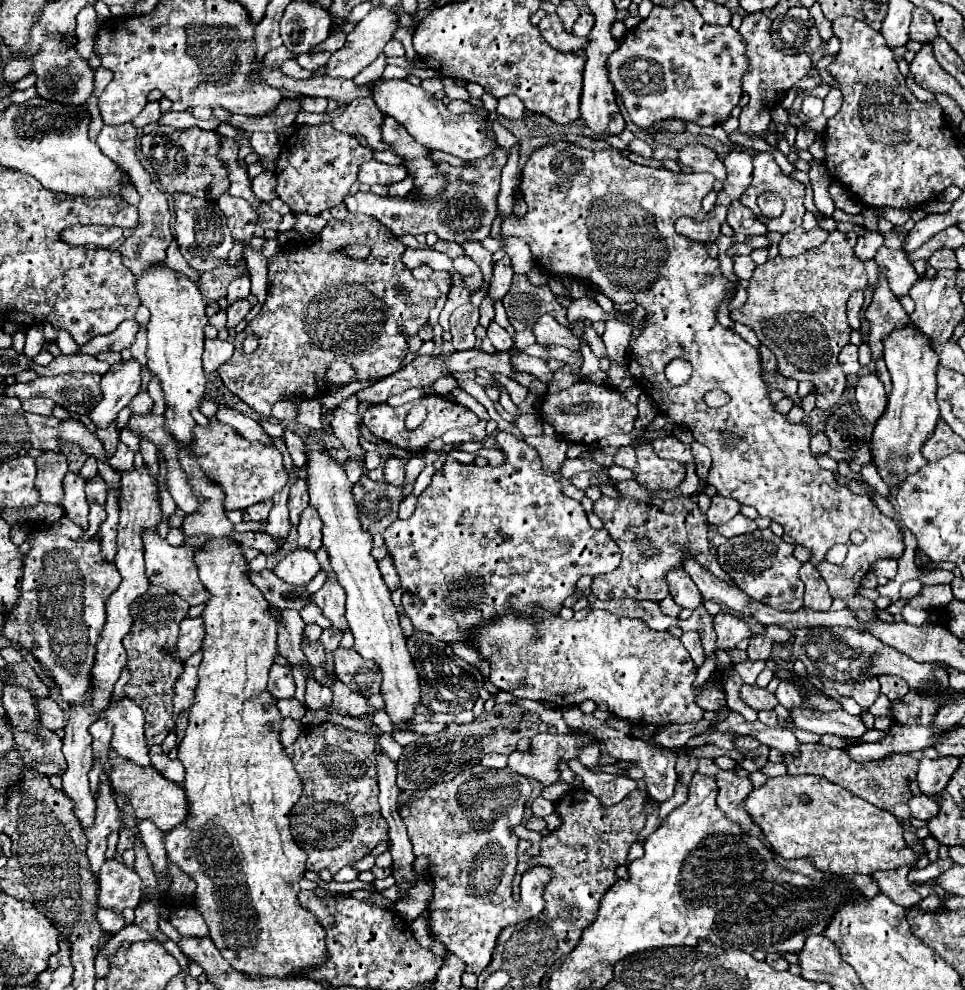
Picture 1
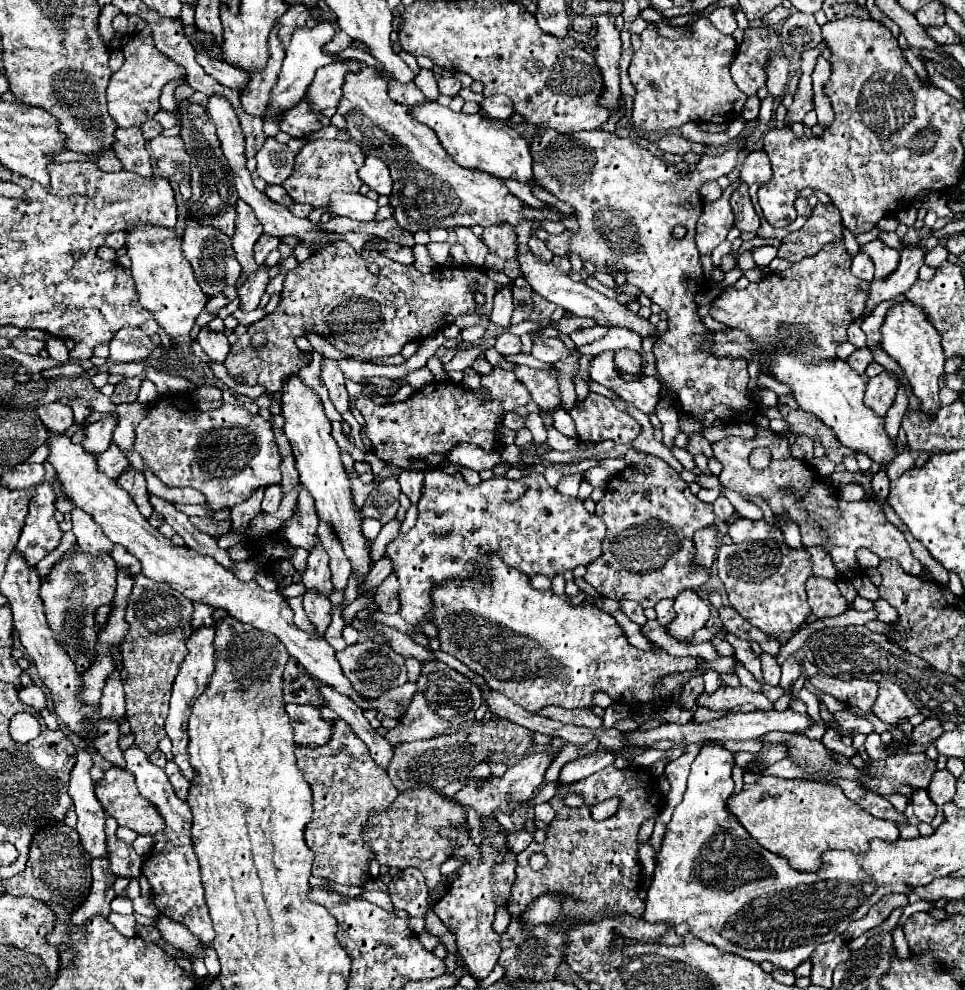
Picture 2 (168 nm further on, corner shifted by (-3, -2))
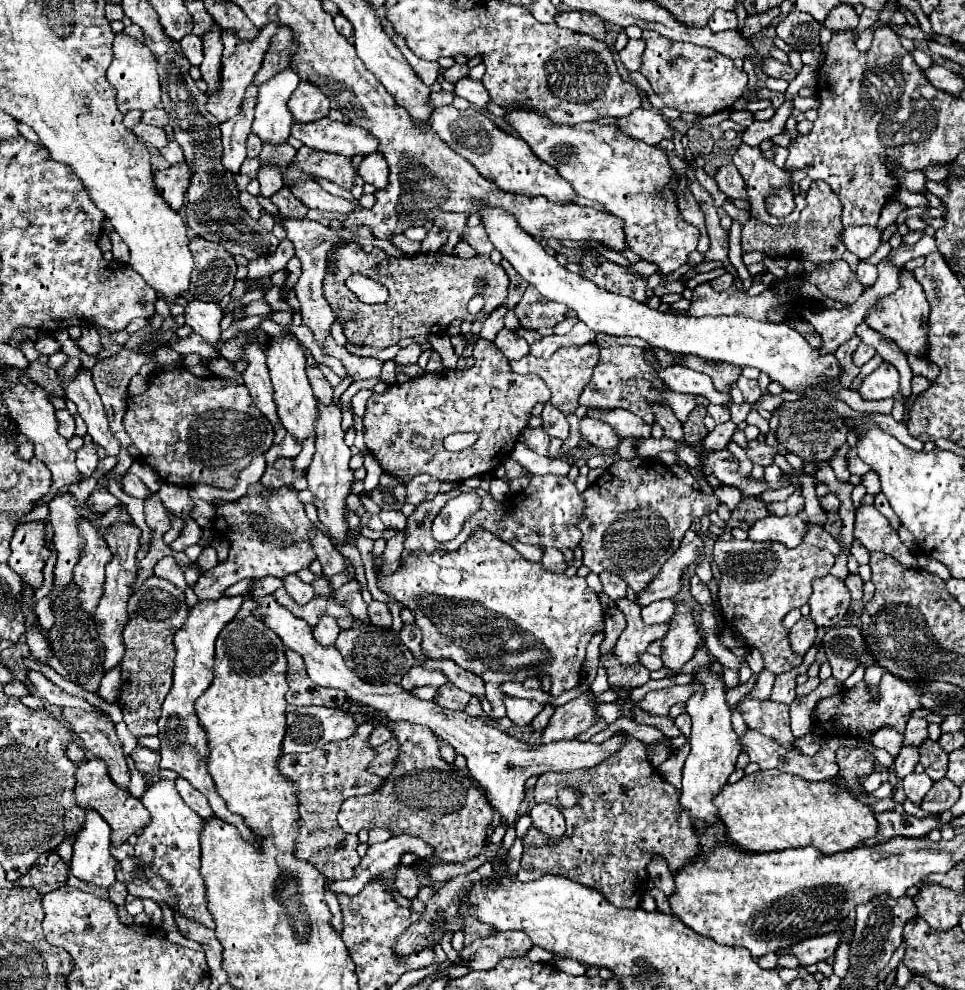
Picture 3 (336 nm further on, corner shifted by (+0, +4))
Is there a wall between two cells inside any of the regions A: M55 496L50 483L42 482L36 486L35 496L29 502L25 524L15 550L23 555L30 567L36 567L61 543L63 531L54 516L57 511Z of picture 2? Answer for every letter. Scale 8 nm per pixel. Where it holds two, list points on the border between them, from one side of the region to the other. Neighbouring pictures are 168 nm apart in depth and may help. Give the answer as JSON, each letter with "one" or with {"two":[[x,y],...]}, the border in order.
{"A":"one"}

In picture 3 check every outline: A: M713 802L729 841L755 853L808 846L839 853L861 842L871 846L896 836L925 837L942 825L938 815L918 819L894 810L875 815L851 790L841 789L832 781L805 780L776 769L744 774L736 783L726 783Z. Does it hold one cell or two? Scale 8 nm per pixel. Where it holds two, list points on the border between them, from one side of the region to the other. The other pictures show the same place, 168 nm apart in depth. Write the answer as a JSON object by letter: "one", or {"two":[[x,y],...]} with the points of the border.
{"A":{"two":[[875,815],[878,829],[865,843]]}}

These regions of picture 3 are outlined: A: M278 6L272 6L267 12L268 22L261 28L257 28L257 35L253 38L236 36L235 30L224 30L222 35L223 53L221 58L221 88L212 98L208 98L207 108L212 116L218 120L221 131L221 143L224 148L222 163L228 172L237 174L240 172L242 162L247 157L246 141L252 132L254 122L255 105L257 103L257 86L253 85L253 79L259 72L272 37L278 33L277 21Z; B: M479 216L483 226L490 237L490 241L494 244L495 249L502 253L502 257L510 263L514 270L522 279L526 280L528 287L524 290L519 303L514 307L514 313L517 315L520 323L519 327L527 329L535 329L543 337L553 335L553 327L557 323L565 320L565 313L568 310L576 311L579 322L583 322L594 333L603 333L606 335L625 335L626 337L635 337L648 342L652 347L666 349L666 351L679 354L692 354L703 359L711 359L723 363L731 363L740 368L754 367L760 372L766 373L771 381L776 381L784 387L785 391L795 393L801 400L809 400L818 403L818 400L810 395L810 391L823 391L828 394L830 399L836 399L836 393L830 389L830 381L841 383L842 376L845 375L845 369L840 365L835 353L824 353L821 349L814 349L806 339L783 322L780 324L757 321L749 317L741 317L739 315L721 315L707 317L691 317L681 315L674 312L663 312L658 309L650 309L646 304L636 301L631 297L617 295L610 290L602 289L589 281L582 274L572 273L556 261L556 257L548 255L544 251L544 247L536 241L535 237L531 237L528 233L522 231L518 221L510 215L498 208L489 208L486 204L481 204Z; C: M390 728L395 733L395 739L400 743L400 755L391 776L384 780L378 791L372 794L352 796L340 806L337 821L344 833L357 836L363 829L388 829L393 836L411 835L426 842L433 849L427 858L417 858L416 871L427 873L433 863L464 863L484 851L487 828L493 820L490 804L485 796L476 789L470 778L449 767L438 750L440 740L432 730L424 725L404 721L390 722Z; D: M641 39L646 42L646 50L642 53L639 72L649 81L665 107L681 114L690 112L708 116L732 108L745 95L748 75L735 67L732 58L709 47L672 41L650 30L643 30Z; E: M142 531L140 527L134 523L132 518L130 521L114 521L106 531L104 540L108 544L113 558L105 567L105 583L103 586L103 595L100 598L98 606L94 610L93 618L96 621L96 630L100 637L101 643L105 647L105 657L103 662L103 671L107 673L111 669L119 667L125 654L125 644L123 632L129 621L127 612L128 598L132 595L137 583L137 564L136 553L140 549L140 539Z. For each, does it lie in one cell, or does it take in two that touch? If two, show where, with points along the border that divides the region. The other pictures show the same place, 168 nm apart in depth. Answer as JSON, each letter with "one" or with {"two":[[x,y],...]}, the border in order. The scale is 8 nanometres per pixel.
{"A":{"two":[[252,85],[245,89],[238,113],[218,123]]},"B":{"two":[[528,284],[531,284],[545,298],[562,303],[569,309]]},"C":"one","D":"one","E":"one"}

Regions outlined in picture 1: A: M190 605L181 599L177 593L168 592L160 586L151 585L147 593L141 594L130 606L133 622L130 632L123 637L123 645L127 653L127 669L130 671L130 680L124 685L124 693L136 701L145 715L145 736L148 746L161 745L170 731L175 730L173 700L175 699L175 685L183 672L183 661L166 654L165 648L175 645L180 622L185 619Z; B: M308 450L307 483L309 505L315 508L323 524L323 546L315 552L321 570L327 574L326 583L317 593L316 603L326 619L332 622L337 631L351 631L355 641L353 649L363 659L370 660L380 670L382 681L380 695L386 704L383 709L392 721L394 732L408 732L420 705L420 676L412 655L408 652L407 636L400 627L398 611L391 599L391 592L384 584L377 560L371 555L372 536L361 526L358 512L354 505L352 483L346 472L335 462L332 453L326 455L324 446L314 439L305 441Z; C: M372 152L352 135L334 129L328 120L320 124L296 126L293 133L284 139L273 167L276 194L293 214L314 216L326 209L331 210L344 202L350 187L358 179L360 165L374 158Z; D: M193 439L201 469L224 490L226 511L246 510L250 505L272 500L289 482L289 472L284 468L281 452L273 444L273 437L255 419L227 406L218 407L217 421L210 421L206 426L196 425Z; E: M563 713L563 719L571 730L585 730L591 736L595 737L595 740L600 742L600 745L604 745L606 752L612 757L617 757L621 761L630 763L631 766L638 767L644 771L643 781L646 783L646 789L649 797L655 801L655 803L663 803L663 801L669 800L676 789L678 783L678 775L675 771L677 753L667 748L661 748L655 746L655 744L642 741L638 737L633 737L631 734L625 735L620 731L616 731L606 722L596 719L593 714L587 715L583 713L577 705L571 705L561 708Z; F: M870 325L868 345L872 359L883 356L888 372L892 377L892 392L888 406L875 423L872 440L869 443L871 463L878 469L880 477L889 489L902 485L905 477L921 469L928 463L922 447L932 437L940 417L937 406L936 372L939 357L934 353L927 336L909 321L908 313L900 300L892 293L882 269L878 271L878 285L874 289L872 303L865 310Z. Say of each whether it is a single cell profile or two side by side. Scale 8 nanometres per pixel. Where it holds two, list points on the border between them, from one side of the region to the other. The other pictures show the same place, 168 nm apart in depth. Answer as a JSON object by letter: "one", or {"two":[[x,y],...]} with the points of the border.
{"A":"one","B":{"two":[[323,546],[327,552],[328,562],[337,582],[345,593],[344,616],[349,629]]},"C":"one","D":{"two":[[217,421],[229,424],[249,441],[260,444],[272,444]]},"E":"one","F":{"two":[[910,324],[906,324],[902,328],[896,328],[882,341],[883,355]]}}

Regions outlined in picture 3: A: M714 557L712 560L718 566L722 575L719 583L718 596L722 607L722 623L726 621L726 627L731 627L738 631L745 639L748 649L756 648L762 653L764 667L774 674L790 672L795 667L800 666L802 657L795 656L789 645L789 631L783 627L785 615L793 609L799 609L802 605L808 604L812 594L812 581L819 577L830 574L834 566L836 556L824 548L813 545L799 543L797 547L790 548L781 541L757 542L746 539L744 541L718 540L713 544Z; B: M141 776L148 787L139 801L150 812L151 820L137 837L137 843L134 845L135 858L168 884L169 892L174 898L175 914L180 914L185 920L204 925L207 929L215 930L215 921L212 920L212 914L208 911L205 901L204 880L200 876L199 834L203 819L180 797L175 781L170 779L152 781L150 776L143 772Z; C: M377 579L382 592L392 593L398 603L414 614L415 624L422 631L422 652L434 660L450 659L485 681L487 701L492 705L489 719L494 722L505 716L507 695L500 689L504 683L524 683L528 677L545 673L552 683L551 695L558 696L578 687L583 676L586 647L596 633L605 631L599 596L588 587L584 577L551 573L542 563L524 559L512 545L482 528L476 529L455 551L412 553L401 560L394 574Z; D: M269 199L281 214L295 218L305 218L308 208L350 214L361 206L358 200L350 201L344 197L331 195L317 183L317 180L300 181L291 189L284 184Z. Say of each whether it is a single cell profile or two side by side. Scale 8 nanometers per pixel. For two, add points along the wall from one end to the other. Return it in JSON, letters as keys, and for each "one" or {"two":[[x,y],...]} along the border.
{"A":"one","B":"one","C":"one","D":{"two":[[291,189],[291,192],[305,206],[309,207]]}}

